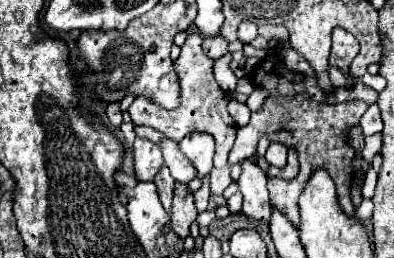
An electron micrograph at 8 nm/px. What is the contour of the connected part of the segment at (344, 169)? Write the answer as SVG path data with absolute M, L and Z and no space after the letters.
M281 50L269 54L265 60L257 62L253 68L253 82L261 88L267 90L265 104L261 106L259 112L251 114L251 122L259 130L259 134L267 134L269 142L279 142L287 146L289 150L295 150L299 156L299 174L291 180L283 178L267 178L267 188L271 194L271 202L279 206L291 218L293 226L299 226L299 208L297 208L297 198L311 174L311 170L325 166L331 174L331 178L337 184L337 194L339 194L339 204L345 210L345 214L353 216L355 206L351 204L351 180L353 180L353 160L355 160L355 150L353 146L347 144L347 134L351 126L359 124L359 118L365 114L369 108L367 102L363 100L349 100L343 104L319 104L311 100L305 92L297 92L295 88L305 88L305 76L301 72L293 72L285 68L285 60Z

